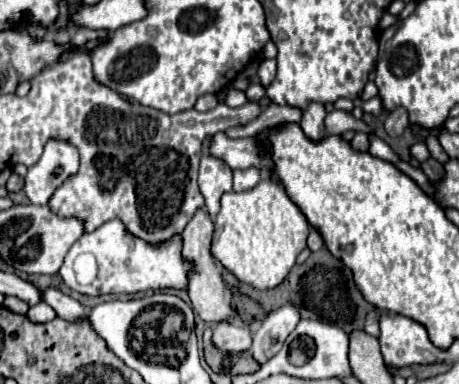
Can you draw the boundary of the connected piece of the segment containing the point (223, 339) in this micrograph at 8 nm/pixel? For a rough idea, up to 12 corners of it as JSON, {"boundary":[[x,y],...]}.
{"boundary":[[218,323],[214,345],[226,353],[248,351],[248,325]]}

